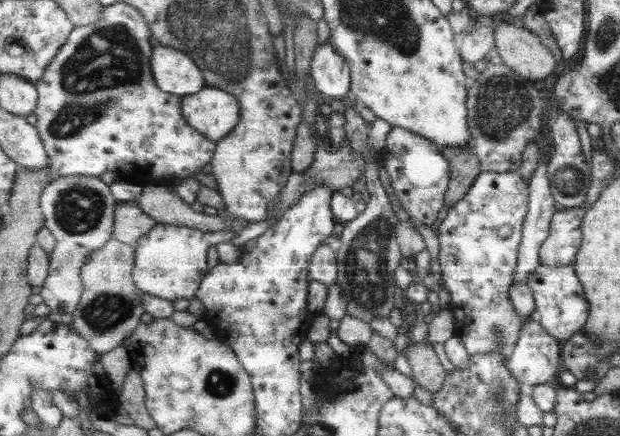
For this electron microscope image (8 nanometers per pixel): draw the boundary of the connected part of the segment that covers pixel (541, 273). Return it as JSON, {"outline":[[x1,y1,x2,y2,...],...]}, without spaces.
{"outline":[[538,264,526,277,525,284,532,290,533,311,537,320,550,337,560,342,564,341,584,325,589,307,584,299,581,283,571,265,546,267]]}

